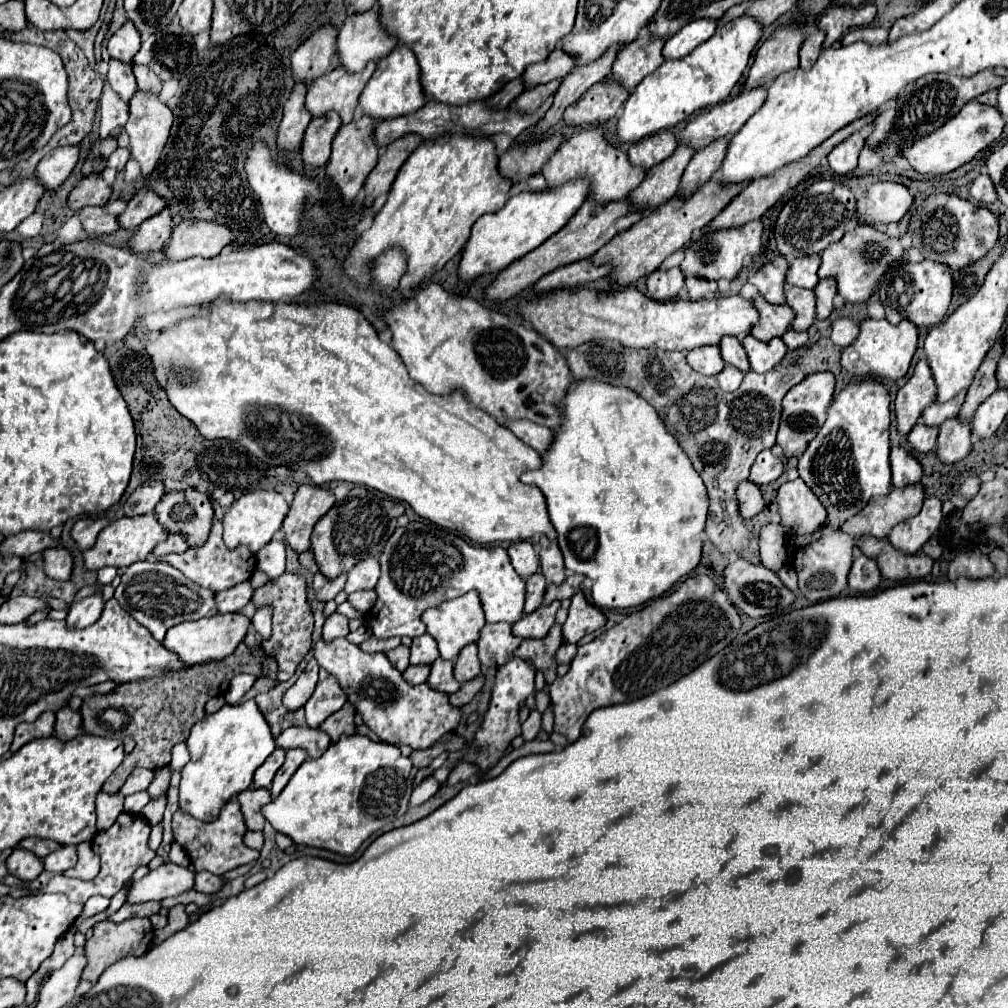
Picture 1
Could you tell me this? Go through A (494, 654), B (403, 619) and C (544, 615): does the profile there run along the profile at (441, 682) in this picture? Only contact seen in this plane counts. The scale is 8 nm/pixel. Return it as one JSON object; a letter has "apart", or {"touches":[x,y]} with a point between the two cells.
{"A":"apart","B":"apart","C":"apart"}

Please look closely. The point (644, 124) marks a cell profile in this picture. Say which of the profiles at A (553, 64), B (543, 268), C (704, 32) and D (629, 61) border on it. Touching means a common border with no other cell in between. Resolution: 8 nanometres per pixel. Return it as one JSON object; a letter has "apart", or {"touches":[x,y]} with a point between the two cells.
{"A":"apart","B":"apart","C":{"touches":[693,48]},"D":{"touches":[647,75]}}

